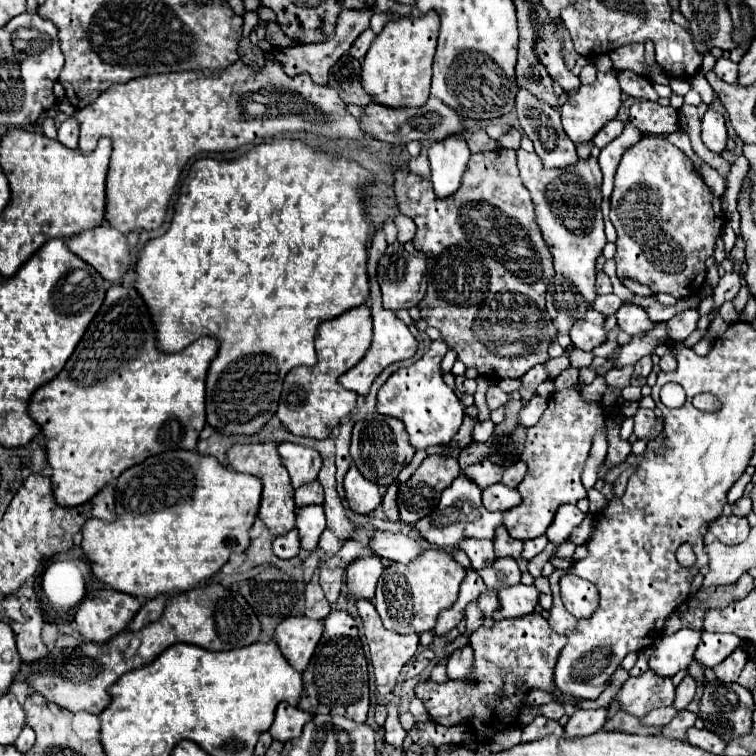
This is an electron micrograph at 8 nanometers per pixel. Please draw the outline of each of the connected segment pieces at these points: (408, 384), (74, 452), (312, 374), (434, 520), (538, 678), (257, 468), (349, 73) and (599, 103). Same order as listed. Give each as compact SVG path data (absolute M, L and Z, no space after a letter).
M435 341L433 345L441 345L441 353L427 351L419 361L391 375L377 393L377 411L389 417L397 417L405 423L409 443L411 447L415 447L415 451L447 445L457 435L463 421L463 405L459 403L455 391L443 381L439 367L441 359L447 353L447 343Z
M123 285L109 287L99 313L87 327L63 371L53 381L39 387L29 403L29 413L41 425L47 441L55 501L67 507L83 505L109 481L117 479L129 467L143 463L143 459L169 449L195 449L205 425L207 367L217 351L219 341L215 337L199 337L179 353L159 351L155 325L139 291Z
M367 305L355 307L331 321L319 325L315 335L317 363L313 367L295 367L287 373L283 381L283 391L279 399L277 417L293 433L313 439L325 439L331 435L331 429L347 417L357 403L357 393L347 391L339 385L339 377L351 369L365 355L371 343L371 313Z
M459 475L451 487L447 487L441 495L439 507L429 513L425 519L417 521L419 535L425 537L429 543L439 545L443 549L451 549L459 545L459 541L475 537L475 539L493 539L495 531L503 525L503 513L487 513L481 505L481 489L467 477Z
M541 615L503 619L491 629L479 627L471 635L469 645L475 651L477 685L469 685L469 681L447 679L445 683L435 683L427 679L415 687L415 693L423 699L435 723L457 725L469 721L477 731L489 731L489 727L503 731L509 729L509 725L517 725L517 717L531 689L557 691L553 685L553 667L565 643L567 637L553 633Z
M265 441L265 443L233 443L233 447L227 451L229 463L235 471L247 471L251 475L257 475L263 483L263 495L261 495L261 507L259 507L259 519L269 527L271 535L283 535L295 527L295 503L293 503L293 487L287 477L287 469L279 461L277 455L277 443Z
M343 55L343 59L339 59L335 67L331 67L329 85L339 91L339 97L345 103L359 107L367 107L371 103L371 97L361 85L361 63L351 55Z
M613 69L609 73L597 73L595 83L581 85L575 95L569 95L567 103L561 107L561 125L575 145L583 145L589 143L595 137L595 133L603 129L605 123L617 117L619 107L621 107L621 89L617 83L617 71Z

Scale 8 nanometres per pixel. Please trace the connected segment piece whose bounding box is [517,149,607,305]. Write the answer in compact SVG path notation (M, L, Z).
M523 149L517 151L517 165L523 185L529 189L531 199L537 209L537 223L541 227L543 239L551 249L555 271L571 279L583 299L589 305L597 299L595 291L595 265L607 239L603 231L601 215L601 169L597 159L589 157L573 167L565 169L545 169L535 153Z

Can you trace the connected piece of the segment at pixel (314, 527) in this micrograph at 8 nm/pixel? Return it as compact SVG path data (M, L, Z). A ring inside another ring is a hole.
M309 505L297 509L297 529L301 537L301 549L307 553L315 551L319 537L325 531L325 513L321 505Z

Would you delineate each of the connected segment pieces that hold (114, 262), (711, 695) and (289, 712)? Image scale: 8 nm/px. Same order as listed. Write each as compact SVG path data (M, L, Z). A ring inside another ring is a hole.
M111 225L83 231L81 235L67 239L67 247L93 265L107 281L119 281L131 267L131 247L127 237Z
M705 683L699 717L705 721L705 729L721 739L731 741L751 733L753 711L755 703L751 691L739 683Z
M279 703L277 711L275 711L275 721L269 729L269 733L273 735L273 739L277 741L289 741L301 735L305 723L309 723L313 719L311 713L301 711L299 707L291 707L289 703Z

